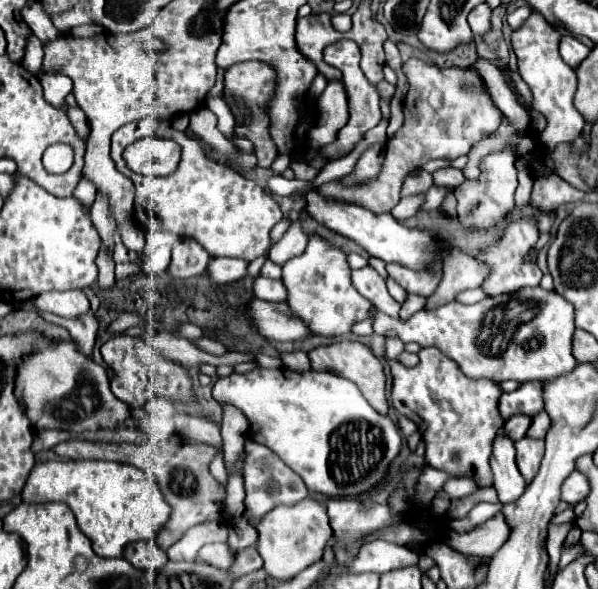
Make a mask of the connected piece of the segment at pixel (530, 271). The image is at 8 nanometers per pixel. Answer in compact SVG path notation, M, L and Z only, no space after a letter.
M512 219L510 225L506 227L506 233L502 235L502 239L494 245L488 247L488 251L480 257L480 261L492 265L492 275L486 279L484 283L484 289L488 295L500 295L500 293L512 293L520 287L536 287L542 279L542 271L538 269L536 261L528 263L524 261L524 255L532 249L532 245L538 241L538 227L536 227L536 221L534 219Z

